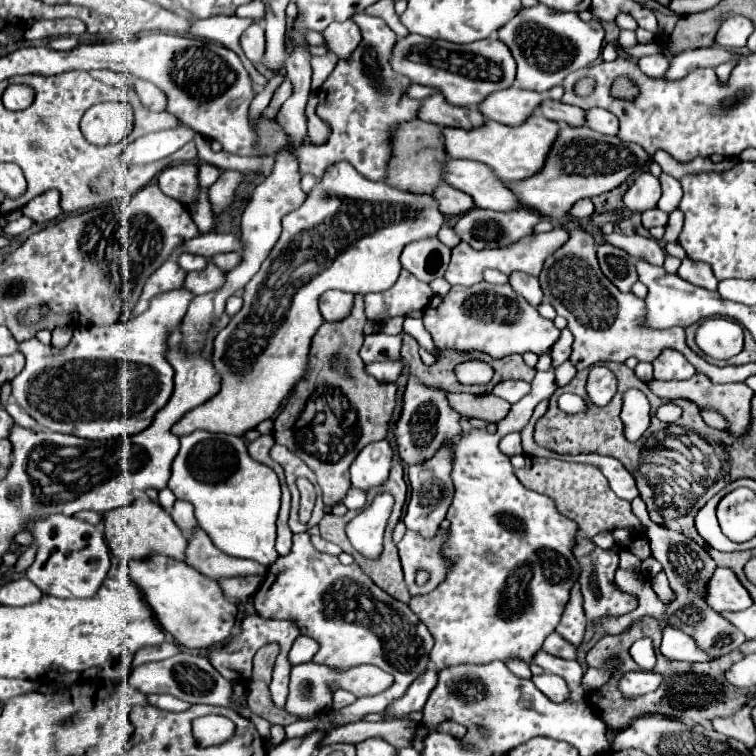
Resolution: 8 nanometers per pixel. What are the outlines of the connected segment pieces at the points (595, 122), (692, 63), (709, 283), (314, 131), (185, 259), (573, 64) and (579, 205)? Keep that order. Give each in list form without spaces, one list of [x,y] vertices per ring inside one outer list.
[[[592,108],[586,112],[586,126],[590,126],[600,134],[608,134],[608,136],[618,134],[618,118],[602,108]]]
[[[702,48],[702,50],[688,50],[682,52],[678,56],[672,58],[670,68],[666,72],[668,80],[678,80],[684,78],[688,72],[696,70],[696,68],[716,68],[722,62],[736,62],[740,60],[740,54],[732,52],[732,50],[724,50],[724,48]]]
[[[684,258],[680,268],[678,268],[678,276],[694,286],[702,286],[706,290],[716,290],[716,284],[718,280],[714,278],[712,274],[712,268],[704,262],[694,262],[694,260],[688,260]]]
[[[312,94],[310,100],[308,100],[308,106],[306,106],[306,118],[308,118],[308,138],[310,138],[310,142],[314,140],[314,144],[320,144],[328,138],[330,128],[326,124],[322,124],[322,120],[316,116],[316,112],[314,112],[316,104],[318,104],[318,98]]]
[[[184,252],[180,258],[178,258],[178,264],[186,270],[186,272],[192,272],[192,270],[202,270],[204,268],[204,256],[194,256],[194,254],[188,254]]]
[[[538,4],[522,8],[514,20],[498,28],[498,38],[510,48],[518,64],[518,86],[524,90],[548,92],[552,86],[562,84],[570,72],[590,66],[600,56],[604,28],[598,20],[584,22],[576,12],[550,12],[544,4]]]
[[[588,198],[578,200],[578,202],[570,208],[570,212],[568,212],[568,216],[570,216],[570,218],[576,218],[576,220],[590,218],[592,214],[594,214],[594,204],[592,204],[592,200],[588,200]]]

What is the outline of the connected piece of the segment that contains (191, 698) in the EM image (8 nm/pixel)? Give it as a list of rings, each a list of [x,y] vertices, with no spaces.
[[[180,652],[180,654],[176,654],[172,658],[166,658],[166,660],[142,664],[142,666],[132,670],[128,682],[134,684],[134,688],[138,688],[144,694],[172,694],[172,696],[176,696],[180,700],[190,702],[190,704],[228,706],[228,708],[240,712],[242,716],[246,716],[248,720],[252,720],[264,738],[270,736],[270,724],[266,720],[262,720],[260,716],[252,714],[248,710],[248,706],[236,706],[236,704],[230,702],[230,694],[232,694],[230,682],[220,676],[220,672],[210,664],[210,660],[206,660],[206,656],[196,656],[196,654]]]

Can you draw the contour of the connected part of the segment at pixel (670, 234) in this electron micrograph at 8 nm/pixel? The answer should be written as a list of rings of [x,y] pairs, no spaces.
[[[676,208],[670,216],[672,216],[672,218],[670,218],[670,220],[668,220],[668,224],[666,224],[664,242],[674,242],[674,240],[678,240],[678,234],[680,234],[680,230],[682,230],[682,220],[674,218],[674,216],[682,216],[682,214],[680,214],[680,210]]]

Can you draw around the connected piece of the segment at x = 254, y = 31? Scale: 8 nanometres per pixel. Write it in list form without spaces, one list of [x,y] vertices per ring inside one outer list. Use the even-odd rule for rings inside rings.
[[[252,24],[250,28],[246,28],[244,34],[242,34],[242,50],[244,50],[244,56],[246,56],[254,66],[258,66],[258,64],[262,62],[264,48],[266,48],[264,28],[258,26],[258,24]]]

